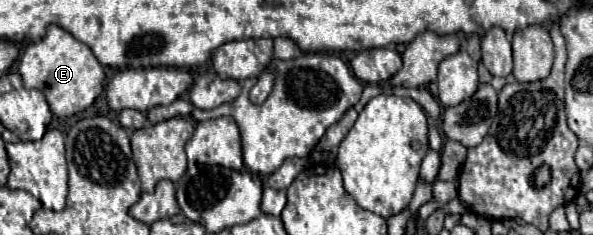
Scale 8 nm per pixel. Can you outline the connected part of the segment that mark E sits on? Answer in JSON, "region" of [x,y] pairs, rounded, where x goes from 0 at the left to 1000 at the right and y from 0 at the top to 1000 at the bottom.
{"region":[[[96,106],[79,115],[79,149],[66,183],[52,183],[32,251],[32,311],[42,370],[62,370],[83,430],[86,472],[96,498],[120,498],[143,472],[174,387],[177,294],[157,234],[157,217],[130,174],[116,132]]]}

